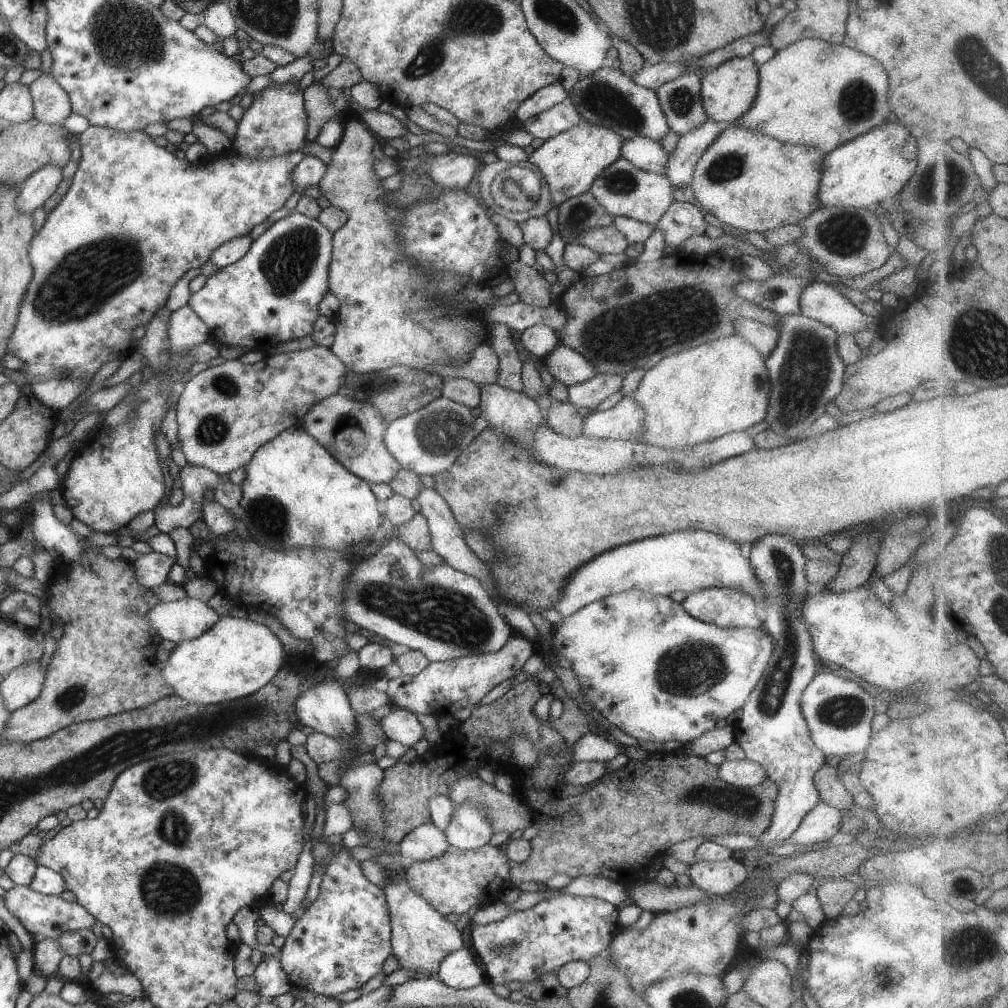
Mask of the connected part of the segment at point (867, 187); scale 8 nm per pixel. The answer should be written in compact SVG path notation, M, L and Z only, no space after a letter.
M880 124L831 150L822 164L822 180L818 187L820 207L872 209L882 200L896 196L916 170L917 139L903 124Z

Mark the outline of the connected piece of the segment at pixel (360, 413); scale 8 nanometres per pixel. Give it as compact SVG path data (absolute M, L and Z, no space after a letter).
M335 395L316 402L301 418L299 426L304 428L316 442L320 442L332 456L368 484L389 484L402 468L400 462L390 454L384 442L384 435L389 423L382 418L378 408L362 404L350 396Z

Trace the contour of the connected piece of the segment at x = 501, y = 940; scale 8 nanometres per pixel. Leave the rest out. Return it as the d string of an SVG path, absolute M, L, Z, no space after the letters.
M560 893L534 904L532 908L511 912L500 921L472 926L470 936L492 985L512 981L527 983L540 978L546 972L556 971L570 961L592 960L594 956L603 954L612 944L612 940L624 930L618 922L618 912L613 904L599 898Z

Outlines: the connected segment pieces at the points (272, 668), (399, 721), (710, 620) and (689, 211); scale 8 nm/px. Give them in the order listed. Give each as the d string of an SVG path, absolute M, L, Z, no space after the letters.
M228 615L220 617L202 636L176 644L170 658L162 664L162 677L170 686L171 695L178 696L190 704L222 704L248 696L268 684L280 667L285 666L286 655L282 642L267 626Z
M395 707L380 724L388 740L400 742L404 746L414 747L420 738L425 738L424 727L420 724L417 714L408 709Z
M705 588L704 590L696 590L688 595L686 600L681 602L684 610L696 618L706 622L706 624L715 624L720 628L759 628L763 622L758 618L756 612L756 602L752 600L752 596L740 592L740 590L732 590L732 588Z
M676 199L655 226L665 235L665 246L670 246L674 254L688 238L706 234L709 224L696 202Z

